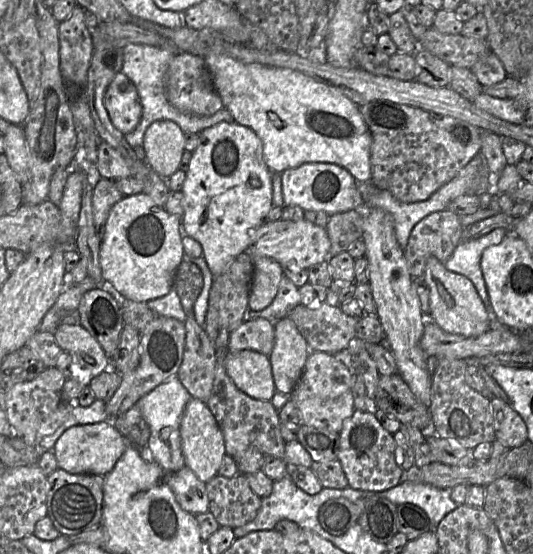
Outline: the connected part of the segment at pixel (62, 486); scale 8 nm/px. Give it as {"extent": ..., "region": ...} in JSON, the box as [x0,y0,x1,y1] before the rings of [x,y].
{"extent":[47,468,104,536],"region":[[[58,468],[47,477],[47,515],[61,535],[74,536],[101,526],[104,476],[70,474]]]}

